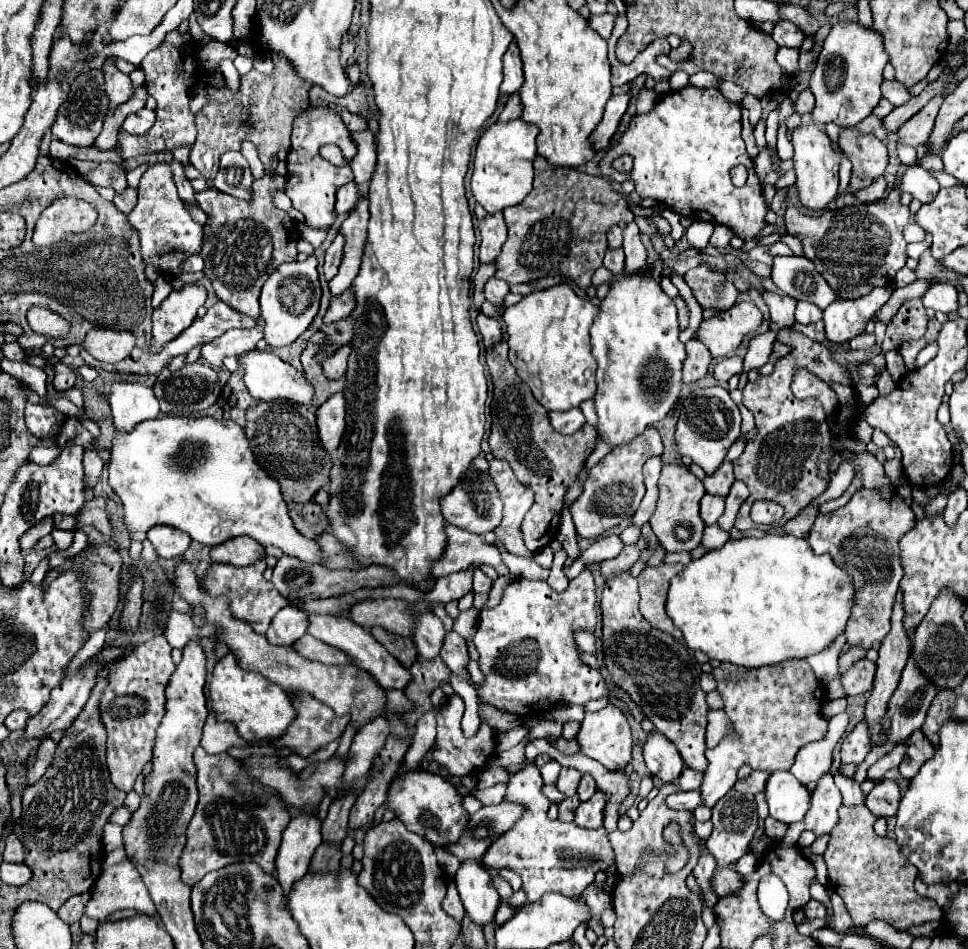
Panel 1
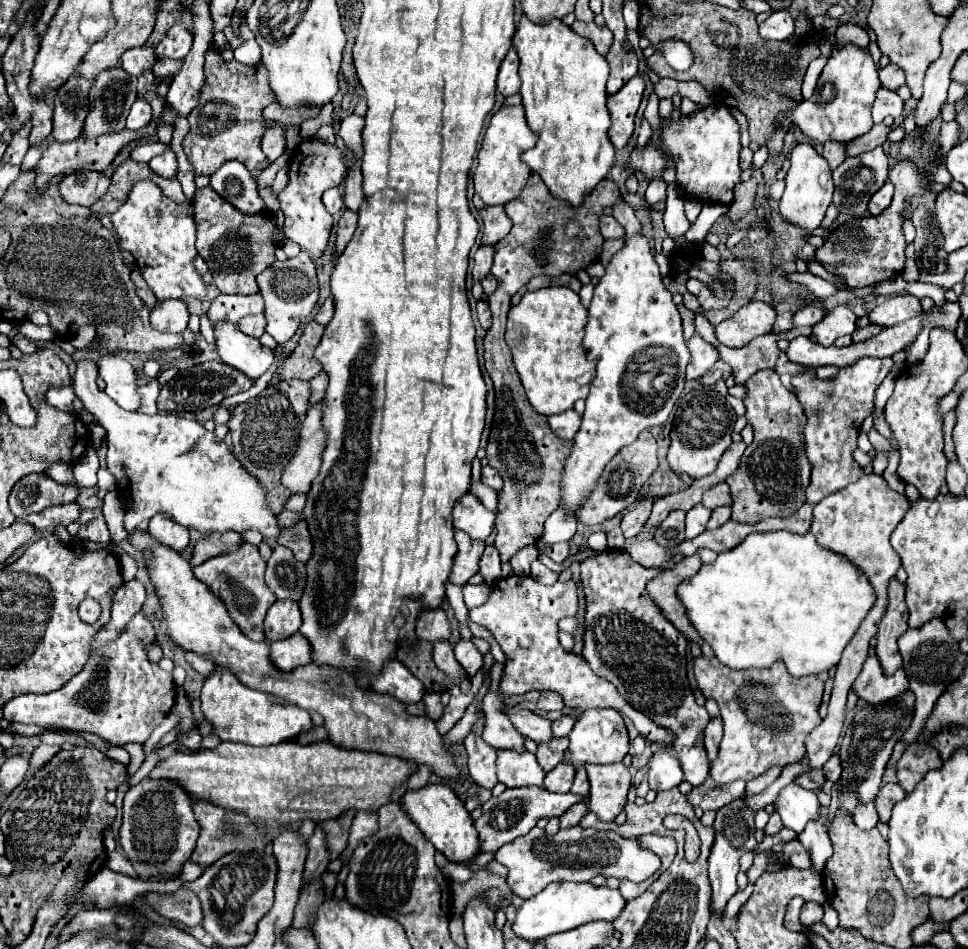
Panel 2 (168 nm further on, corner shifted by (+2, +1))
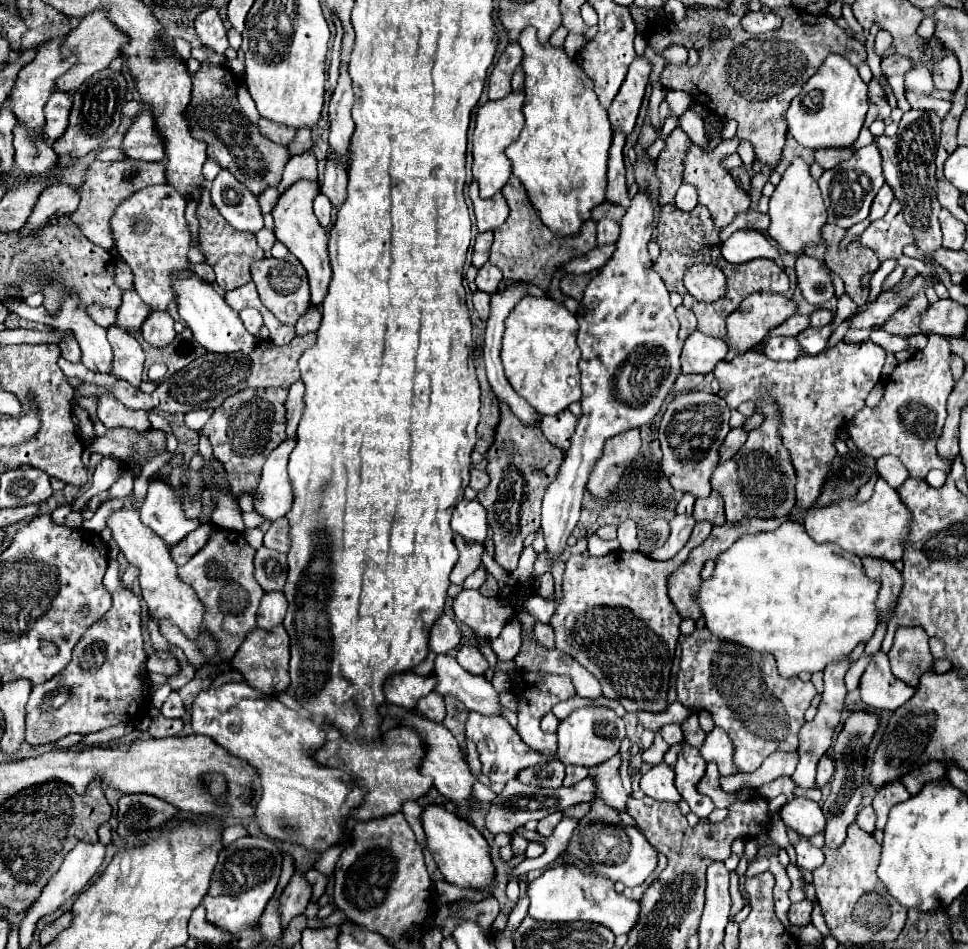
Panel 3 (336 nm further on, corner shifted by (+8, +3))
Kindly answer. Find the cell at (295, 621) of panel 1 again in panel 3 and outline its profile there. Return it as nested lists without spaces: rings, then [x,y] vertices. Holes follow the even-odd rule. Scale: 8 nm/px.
[[[282,592],[264,594],[260,600],[260,606],[258,606],[258,616],[256,616],[258,626],[264,630],[272,630],[286,616],[286,608],[288,608],[288,602]]]

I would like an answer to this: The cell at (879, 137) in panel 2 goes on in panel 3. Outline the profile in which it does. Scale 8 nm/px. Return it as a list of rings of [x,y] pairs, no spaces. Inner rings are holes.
[[[846,148],[846,150],[816,150],[816,152],[814,152],[814,160],[816,160],[824,170],[828,170],[828,168],[840,164],[842,160],[846,160],[846,158],[850,158],[850,156],[852,156],[852,150],[850,150],[850,148]]]

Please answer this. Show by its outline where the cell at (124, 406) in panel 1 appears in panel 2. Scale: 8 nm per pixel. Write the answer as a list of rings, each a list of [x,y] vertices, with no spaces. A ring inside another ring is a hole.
[[[106,354],[98,360],[98,374],[106,382],[106,394],[120,406],[128,410],[140,410],[138,378],[134,368],[118,354]]]

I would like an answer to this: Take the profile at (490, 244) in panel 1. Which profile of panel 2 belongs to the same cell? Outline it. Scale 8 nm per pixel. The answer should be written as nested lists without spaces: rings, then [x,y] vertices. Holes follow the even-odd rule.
[[[486,206],[480,210],[480,218],[484,222],[484,234],[482,234],[482,244],[494,246],[498,240],[502,240],[510,228],[512,220],[506,216],[504,206]]]

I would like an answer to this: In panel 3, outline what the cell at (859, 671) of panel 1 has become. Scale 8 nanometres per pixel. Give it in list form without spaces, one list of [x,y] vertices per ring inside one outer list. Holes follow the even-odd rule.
[[[878,652],[860,680],[860,694],[864,704],[872,708],[884,708],[894,712],[898,706],[906,704],[914,696],[914,688],[906,682],[894,678],[890,672],[888,656]]]

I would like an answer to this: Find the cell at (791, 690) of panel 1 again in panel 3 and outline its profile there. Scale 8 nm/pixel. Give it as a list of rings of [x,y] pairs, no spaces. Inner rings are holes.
[[[708,628],[694,630],[692,634],[680,634],[682,644],[682,660],[680,670],[676,676],[676,690],[678,700],[686,706],[704,708],[712,714],[714,722],[728,732],[728,736],[734,742],[734,762],[742,772],[754,772],[760,768],[764,758],[768,758],[772,752],[794,752],[798,748],[798,730],[804,724],[804,712],[808,710],[812,698],[816,696],[816,688],[812,682],[802,682],[798,676],[782,678],[776,670],[774,656],[768,652],[740,652],[740,646],[734,642],[720,640],[716,634],[712,634]]]

